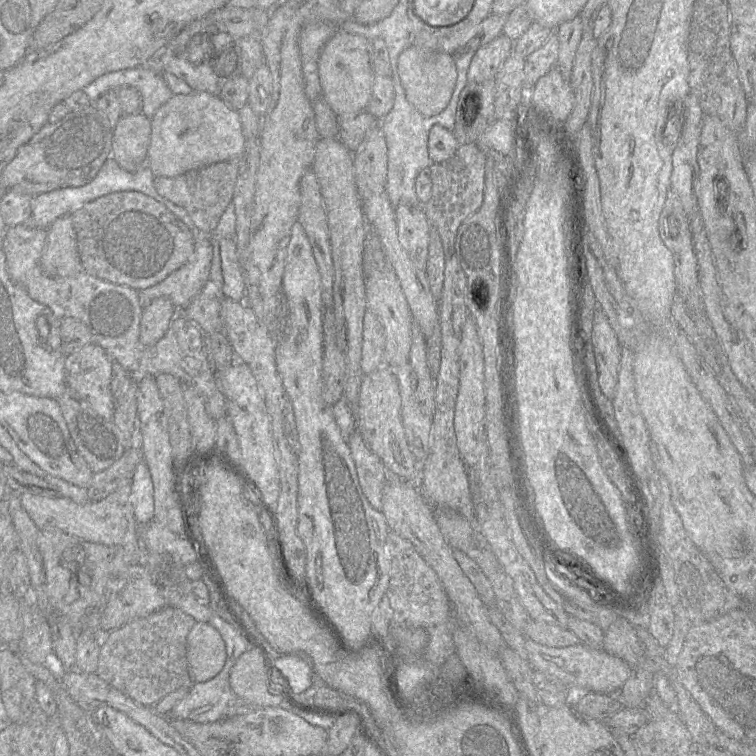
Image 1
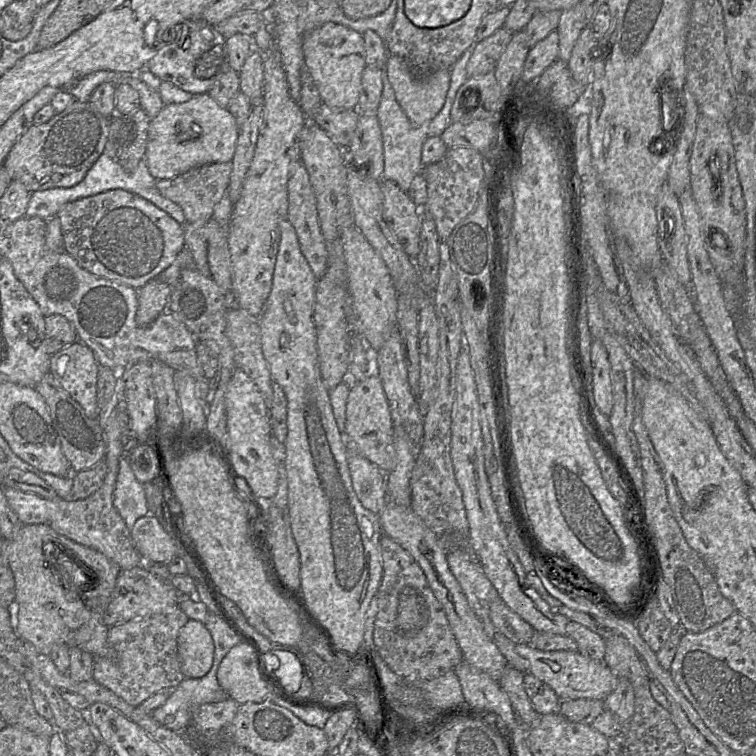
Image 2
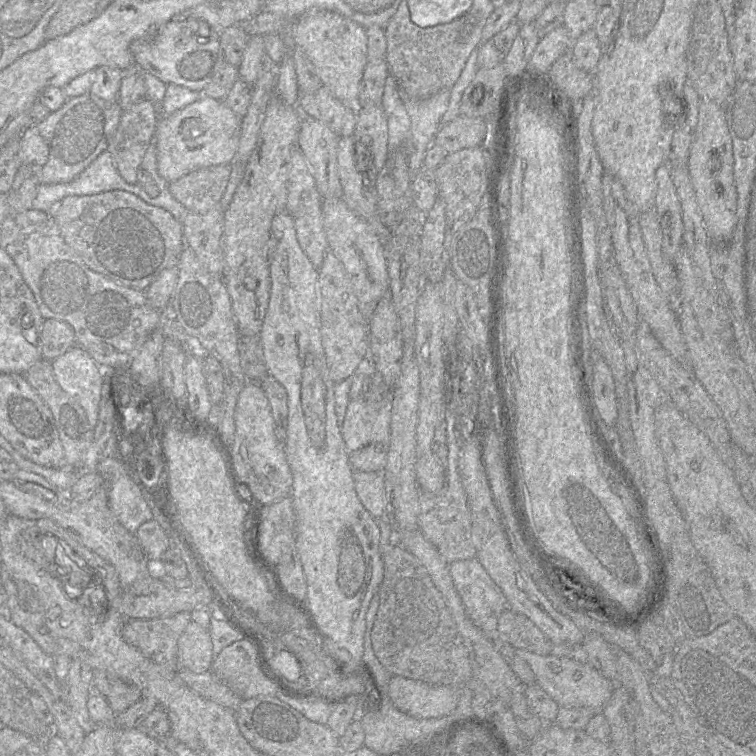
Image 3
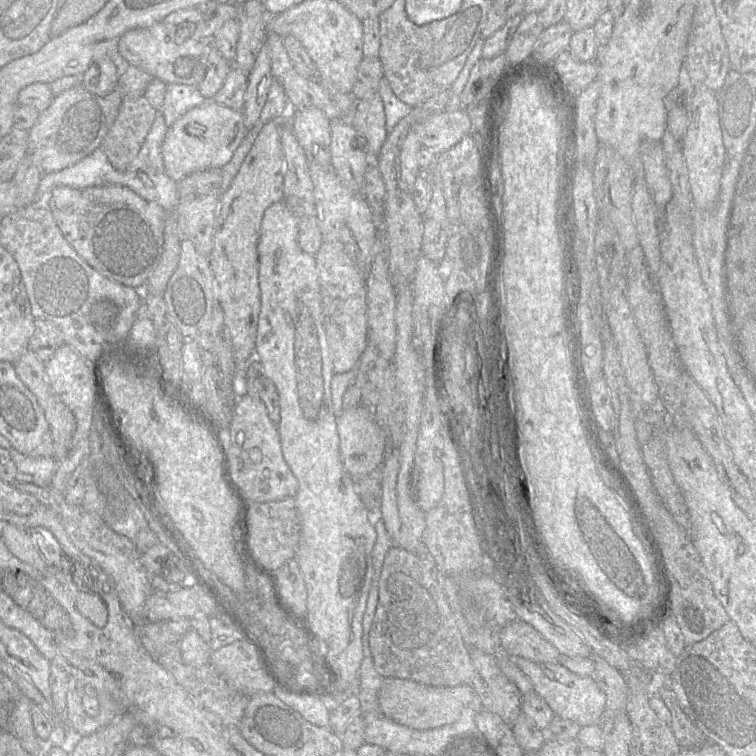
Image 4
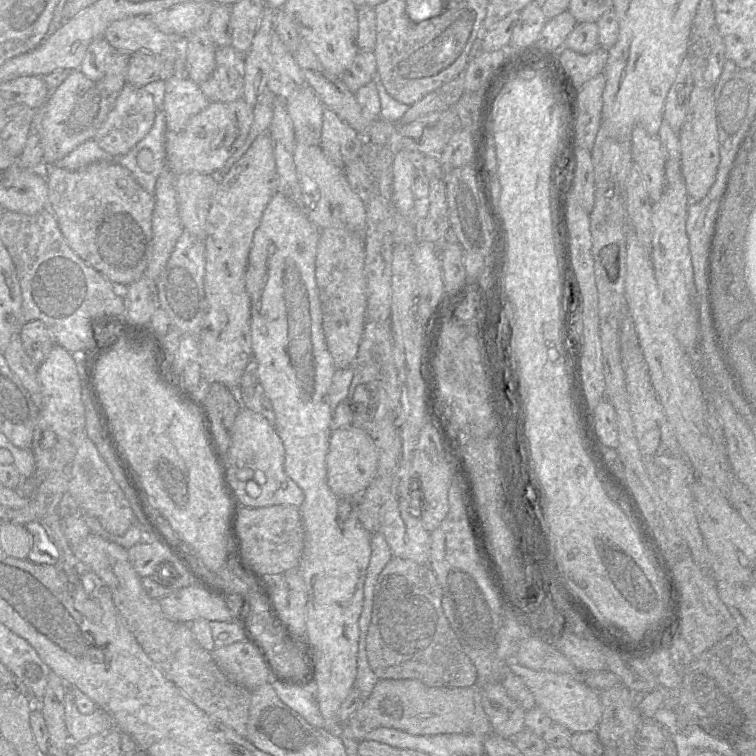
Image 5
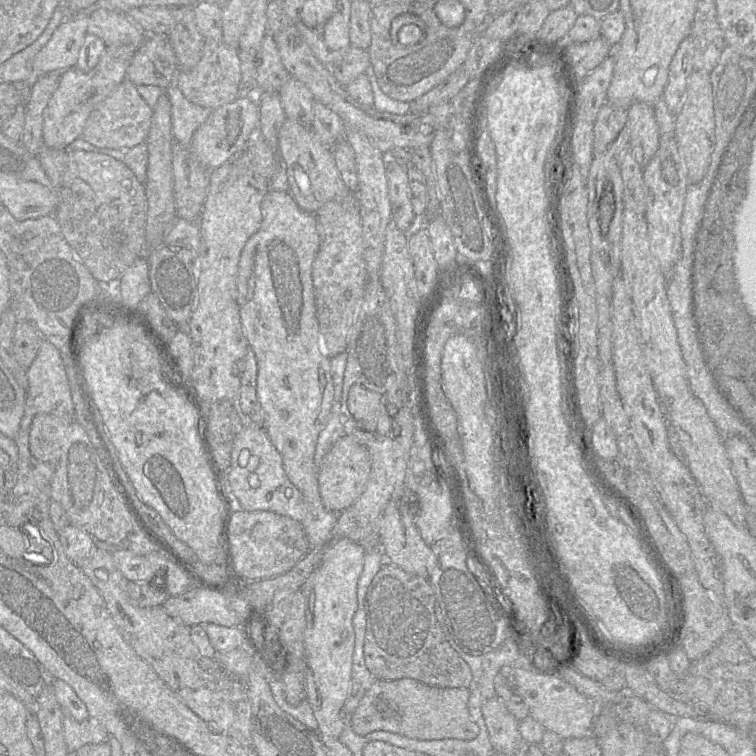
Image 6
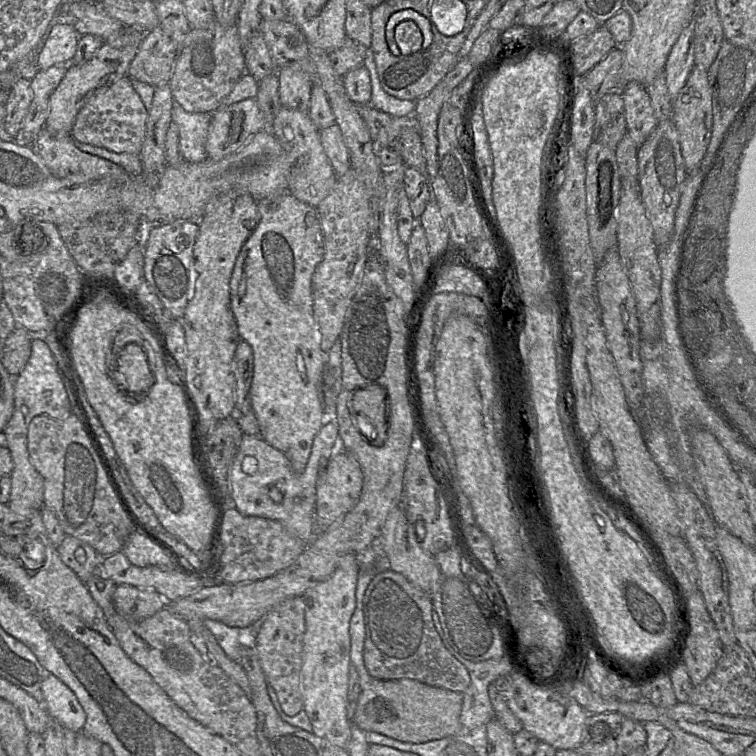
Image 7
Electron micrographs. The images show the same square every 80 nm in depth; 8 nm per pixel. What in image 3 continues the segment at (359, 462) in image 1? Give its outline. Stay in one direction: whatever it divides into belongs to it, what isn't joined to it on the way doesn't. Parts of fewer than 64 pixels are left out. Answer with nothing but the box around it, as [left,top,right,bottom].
[353,471,388,519]

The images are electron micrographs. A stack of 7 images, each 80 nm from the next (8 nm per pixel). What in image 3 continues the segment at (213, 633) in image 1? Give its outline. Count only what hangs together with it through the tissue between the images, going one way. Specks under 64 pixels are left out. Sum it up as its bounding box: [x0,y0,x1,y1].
[178,620,213,673]

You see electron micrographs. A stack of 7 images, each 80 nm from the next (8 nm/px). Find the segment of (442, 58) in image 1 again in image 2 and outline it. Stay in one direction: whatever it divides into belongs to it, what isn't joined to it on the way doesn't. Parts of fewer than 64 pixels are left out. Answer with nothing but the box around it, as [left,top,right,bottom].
[385,55,451,127]

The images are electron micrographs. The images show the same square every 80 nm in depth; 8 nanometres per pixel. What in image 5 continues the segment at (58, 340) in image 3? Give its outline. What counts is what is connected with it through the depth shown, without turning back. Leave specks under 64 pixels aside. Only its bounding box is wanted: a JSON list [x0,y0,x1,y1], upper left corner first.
[20,320,55,365]

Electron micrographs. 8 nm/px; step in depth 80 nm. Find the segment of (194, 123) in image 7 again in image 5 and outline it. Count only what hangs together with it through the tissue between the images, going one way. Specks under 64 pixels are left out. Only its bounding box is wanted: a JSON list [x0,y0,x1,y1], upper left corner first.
[162,76,210,132]

